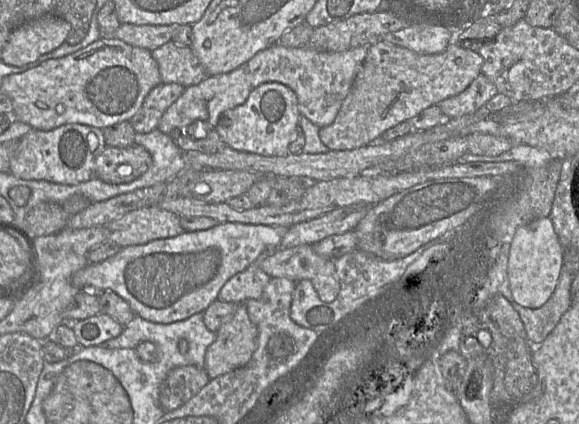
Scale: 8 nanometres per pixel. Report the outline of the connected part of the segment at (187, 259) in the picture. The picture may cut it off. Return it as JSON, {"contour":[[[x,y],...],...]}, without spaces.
{"contour":[[[219,223],[203,231],[183,232],[143,245],[122,247],[114,256],[99,263],[89,263],[74,273],[71,282],[79,290],[114,291],[130,304],[136,315],[150,322],[168,324],[182,321],[204,312],[218,299],[221,288],[232,276],[247,269],[264,254],[277,249],[286,229],[261,224]]]}

